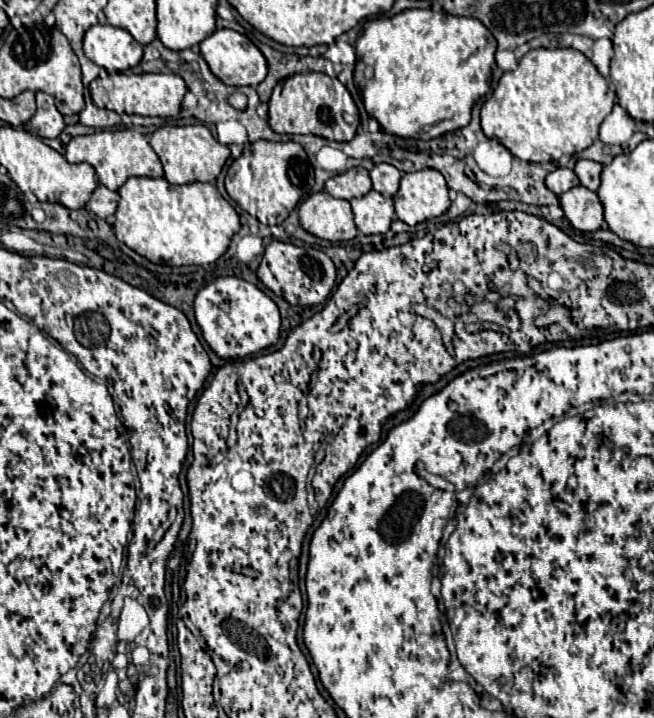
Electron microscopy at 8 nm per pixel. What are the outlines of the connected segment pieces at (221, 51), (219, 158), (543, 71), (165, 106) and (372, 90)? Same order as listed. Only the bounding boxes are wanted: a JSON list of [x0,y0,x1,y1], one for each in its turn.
[[201,29,267,87],[151,125,229,185],[481,49,615,163],[88,67,187,117],[355,9,495,139]]

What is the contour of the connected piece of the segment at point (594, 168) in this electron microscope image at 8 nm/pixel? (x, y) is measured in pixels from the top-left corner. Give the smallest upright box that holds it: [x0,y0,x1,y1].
[573,161,603,191]

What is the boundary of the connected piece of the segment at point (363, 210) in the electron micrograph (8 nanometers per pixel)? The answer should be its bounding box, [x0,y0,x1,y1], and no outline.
[349,191,393,235]

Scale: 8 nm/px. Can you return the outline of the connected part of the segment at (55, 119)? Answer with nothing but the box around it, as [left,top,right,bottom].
[31,91,65,139]

